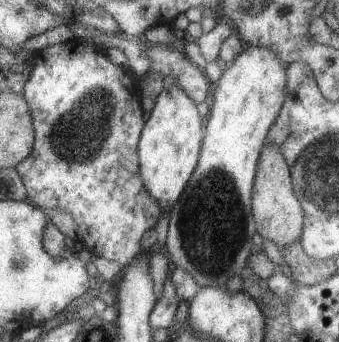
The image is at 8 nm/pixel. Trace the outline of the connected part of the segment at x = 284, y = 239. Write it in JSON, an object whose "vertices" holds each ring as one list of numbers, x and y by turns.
{"vertices":[[267,141,260,152,260,157,257,163,256,175,252,188,252,215,254,216,255,224,257,225,257,233,261,235,264,240,268,239,275,243,280,250,282,250,284,246,287,246,288,243,299,240,304,219,302,206,293,190,293,181,289,168,289,163,285,160,281,149,277,145,268,144]]}

